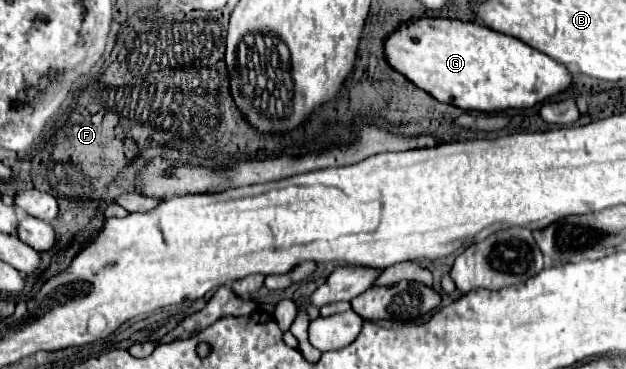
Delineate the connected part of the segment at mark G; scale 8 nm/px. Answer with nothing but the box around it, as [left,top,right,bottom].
[384,19,572,113]

